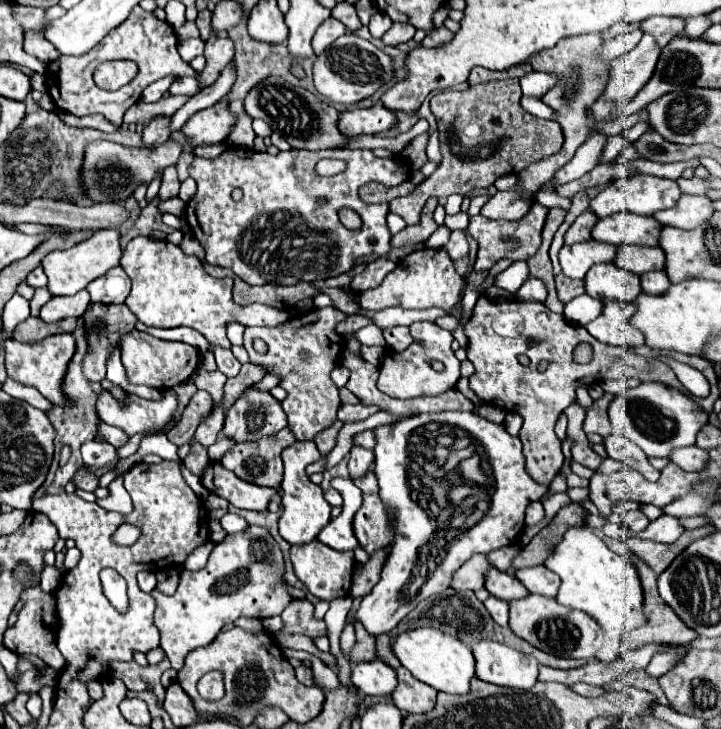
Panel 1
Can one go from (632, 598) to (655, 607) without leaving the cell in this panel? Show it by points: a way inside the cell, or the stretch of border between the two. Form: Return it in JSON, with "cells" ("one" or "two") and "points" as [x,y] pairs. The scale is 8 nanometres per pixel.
{"cells":"two","points":[[620,657],[621,642],[629,640],[630,633],[644,626],[646,622],[643,606],[643,589],[635,564]]}

